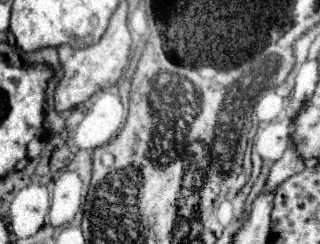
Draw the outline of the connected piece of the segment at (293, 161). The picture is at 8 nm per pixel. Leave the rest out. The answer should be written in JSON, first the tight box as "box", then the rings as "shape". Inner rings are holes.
{"box":[264,148,304,192],"shape":[[[288,148],[284,152],[284,156],[272,166],[272,170],[266,178],[266,184],[264,184],[264,192],[274,192],[284,180],[298,174],[300,170],[304,170],[304,160],[300,156],[296,156],[296,152],[292,148]]]}

